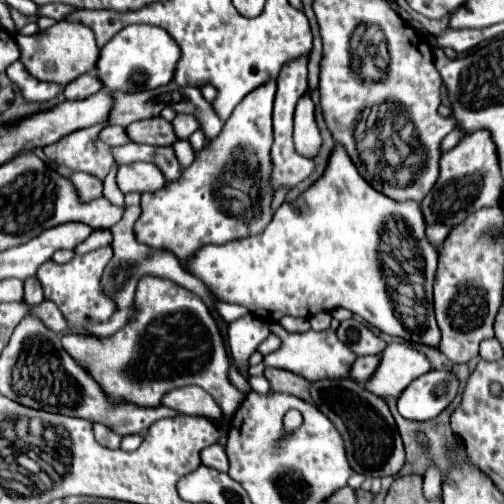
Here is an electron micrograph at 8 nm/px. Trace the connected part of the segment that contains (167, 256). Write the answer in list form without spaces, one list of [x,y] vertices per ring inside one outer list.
[[[126,207],[124,211],[124,217],[110,229],[112,231],[112,247],[114,247],[114,257],[110,259],[108,267],[104,269],[104,275],[102,275],[102,285],[104,285],[104,291],[116,301],[116,307],[118,311],[114,313],[114,317],[108,321],[108,323],[102,323],[102,325],[94,325],[94,327],[88,327],[94,335],[100,335],[100,337],[108,337],[108,335],[114,335],[114,331],[122,329],[124,325],[130,323],[130,319],[134,317],[136,311],[134,307],[134,293],[136,293],[136,283],[142,275],[146,273],[152,273],[152,275],[158,275],[158,277],[166,277],[166,279],[172,279],[176,281],[178,285],[190,289],[192,293],[196,293],[200,299],[204,299],[204,303],[212,307],[212,301],[210,301],[210,291],[208,287],[204,287],[204,283],[200,279],[196,279],[194,275],[186,273],[180,265],[180,261],[176,259],[176,255],[172,255],[170,251],[160,251],[160,249],[154,249],[154,247],[144,247],[144,243],[136,243],[136,233],[132,231],[136,219],[140,217],[140,207]]]

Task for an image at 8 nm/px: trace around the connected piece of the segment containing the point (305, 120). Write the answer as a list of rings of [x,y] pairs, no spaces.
[[[302,95],[294,113],[294,147],[304,157],[316,157],[322,147],[322,137],[314,117],[314,103],[310,95]]]

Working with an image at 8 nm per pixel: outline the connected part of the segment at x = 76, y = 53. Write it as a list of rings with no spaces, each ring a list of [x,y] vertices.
[[[58,21],[44,33],[40,31],[36,35],[18,33],[16,41],[22,51],[20,61],[24,63],[26,71],[40,81],[52,81],[62,87],[64,87],[64,83],[70,83],[76,77],[80,77],[88,71],[94,71],[98,55],[100,55],[92,29],[88,29],[86,25],[80,25],[80,23],[70,23],[70,21]]]

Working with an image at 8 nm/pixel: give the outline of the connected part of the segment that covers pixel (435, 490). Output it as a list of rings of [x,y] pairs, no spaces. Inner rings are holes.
[[[430,465],[424,475],[424,497],[432,501],[432,499],[438,499],[440,493],[442,493],[442,475],[434,465]]]

